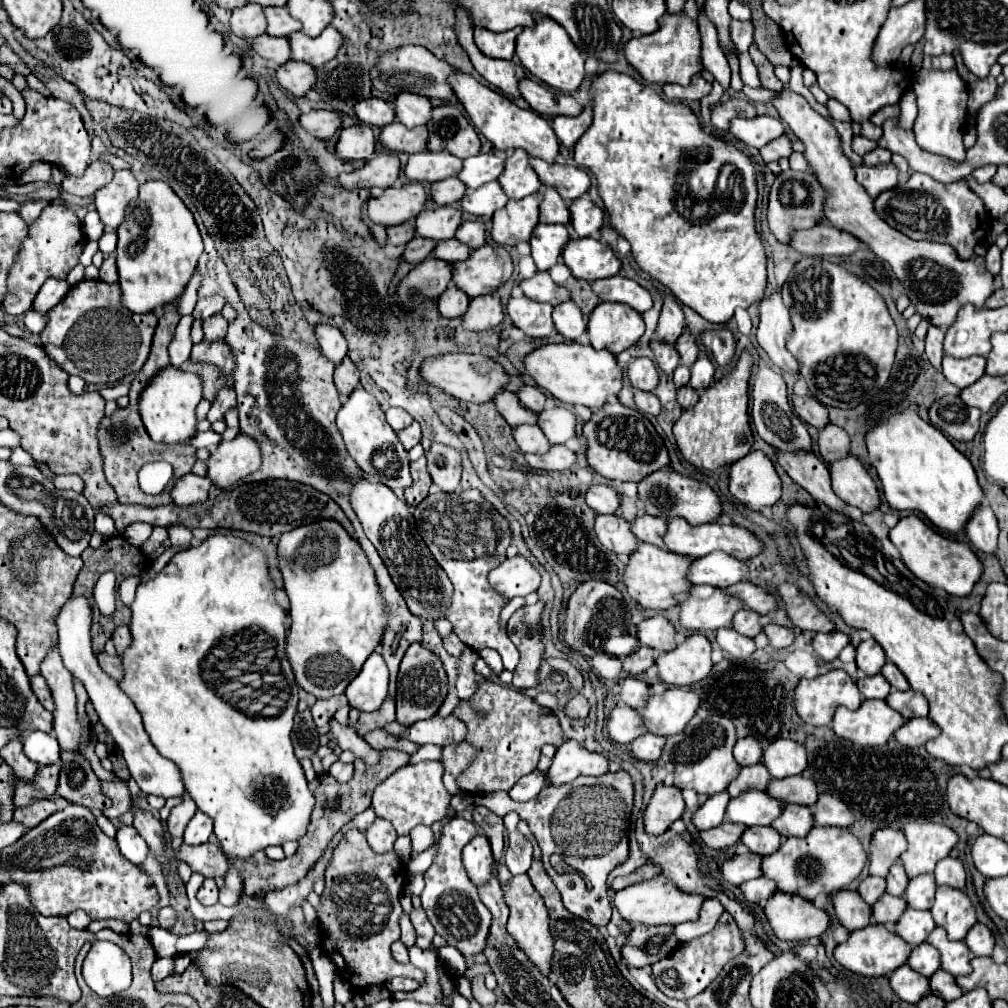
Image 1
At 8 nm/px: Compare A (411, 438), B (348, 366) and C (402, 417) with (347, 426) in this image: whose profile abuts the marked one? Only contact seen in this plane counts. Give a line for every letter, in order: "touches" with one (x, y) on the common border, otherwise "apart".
A: touches (401, 442)
B: touches (350, 393)
C: touches (389, 423)

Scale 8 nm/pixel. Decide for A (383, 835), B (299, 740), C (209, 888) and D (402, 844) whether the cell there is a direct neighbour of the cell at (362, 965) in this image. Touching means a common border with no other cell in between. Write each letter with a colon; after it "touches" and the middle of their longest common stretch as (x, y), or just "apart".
A: touches (371, 846)
B: apart
C: apart
D: touches (398, 857)

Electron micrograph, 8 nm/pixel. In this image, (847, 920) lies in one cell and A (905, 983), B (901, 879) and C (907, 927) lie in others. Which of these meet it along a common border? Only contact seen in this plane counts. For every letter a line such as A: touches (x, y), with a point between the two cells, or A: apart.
A: apart
B: apart
C: apart

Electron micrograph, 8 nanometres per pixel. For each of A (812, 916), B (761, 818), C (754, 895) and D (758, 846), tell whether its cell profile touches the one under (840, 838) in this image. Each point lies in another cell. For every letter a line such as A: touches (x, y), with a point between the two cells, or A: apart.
A: touches (796, 894)
B: apart
C: touches (772, 880)
D: touches (775, 850)

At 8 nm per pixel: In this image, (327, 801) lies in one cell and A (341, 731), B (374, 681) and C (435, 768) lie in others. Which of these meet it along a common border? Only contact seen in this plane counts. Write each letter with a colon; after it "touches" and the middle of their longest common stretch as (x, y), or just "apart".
A: touches (366, 762)
B: apart
C: touches (385, 779)

